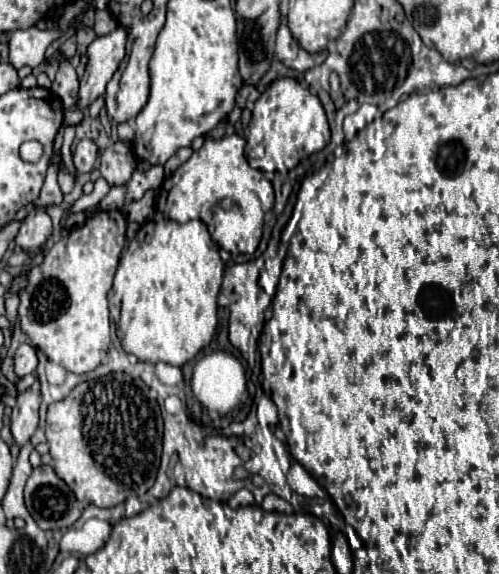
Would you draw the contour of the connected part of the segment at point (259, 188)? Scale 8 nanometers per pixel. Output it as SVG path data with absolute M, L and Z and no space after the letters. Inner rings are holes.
M226 133L222 139L206 139L200 151L180 165L162 183L156 199L158 211L172 221L186 223L200 220L210 229L212 239L228 253L254 253L264 225L264 213L274 205L272 183L262 175L262 171L252 169L244 157L246 141L236 133ZM208 193L212 193L210 203L206 203Z

